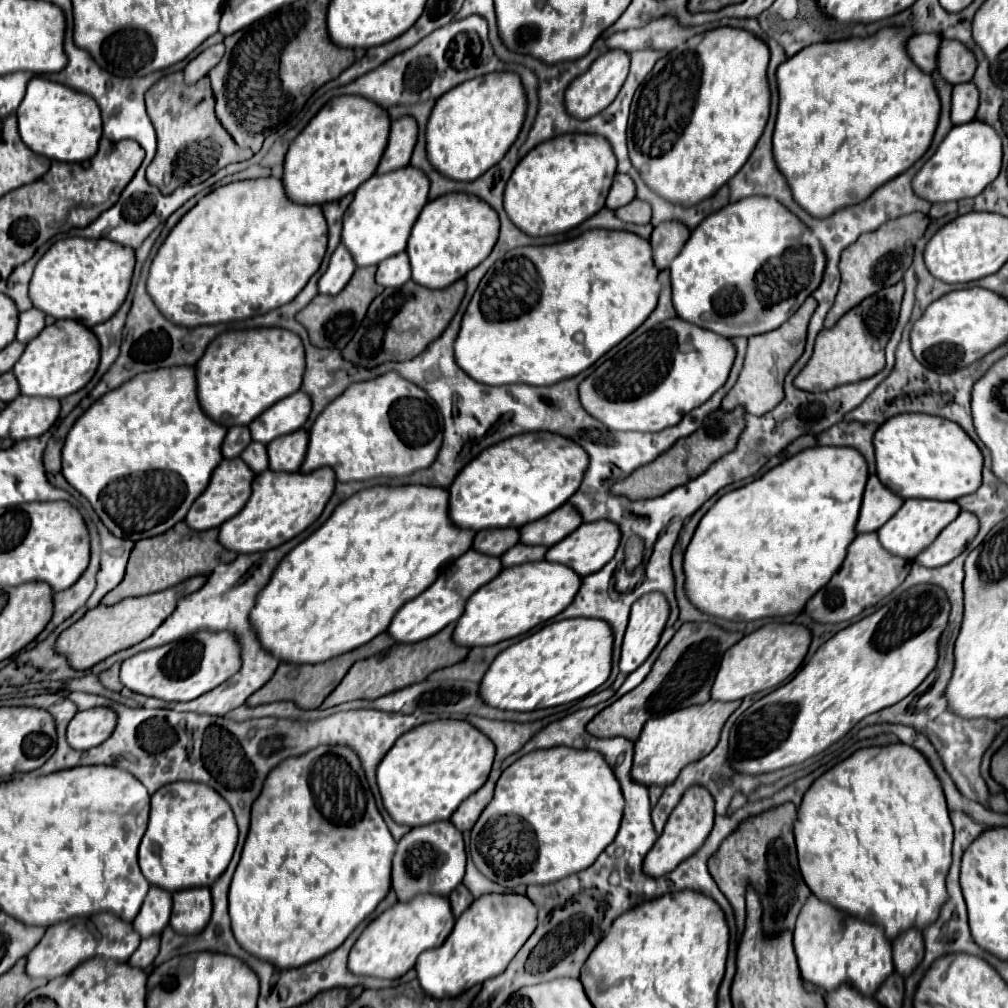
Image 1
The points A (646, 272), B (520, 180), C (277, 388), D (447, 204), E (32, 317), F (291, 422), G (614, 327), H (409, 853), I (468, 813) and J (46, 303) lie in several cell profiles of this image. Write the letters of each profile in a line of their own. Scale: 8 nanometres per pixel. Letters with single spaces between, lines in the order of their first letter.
A G
B
C
D
E
F
H
I
J

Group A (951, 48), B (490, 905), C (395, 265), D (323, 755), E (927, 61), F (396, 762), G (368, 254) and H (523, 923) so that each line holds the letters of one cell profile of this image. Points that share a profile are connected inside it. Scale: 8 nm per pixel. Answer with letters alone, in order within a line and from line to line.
A
B H
C
D
E
F
G

